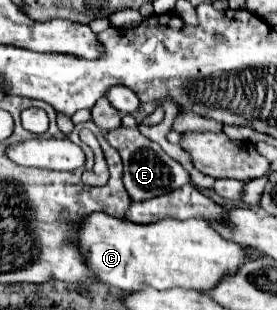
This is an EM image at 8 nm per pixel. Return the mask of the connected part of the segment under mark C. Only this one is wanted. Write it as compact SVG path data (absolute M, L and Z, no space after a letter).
M94 213L82 221L82 229L78 237L80 237L80 253L88 269L94 271L102 283L120 287L130 293L144 287L154 287L158 291L172 289L172 287L210 291L216 287L218 279L222 281L224 275L236 273L246 263L244 249L230 239L222 239L222 235L216 229L212 229L204 219L186 219L186 221L162 219L150 225L136 225L104 213Z

